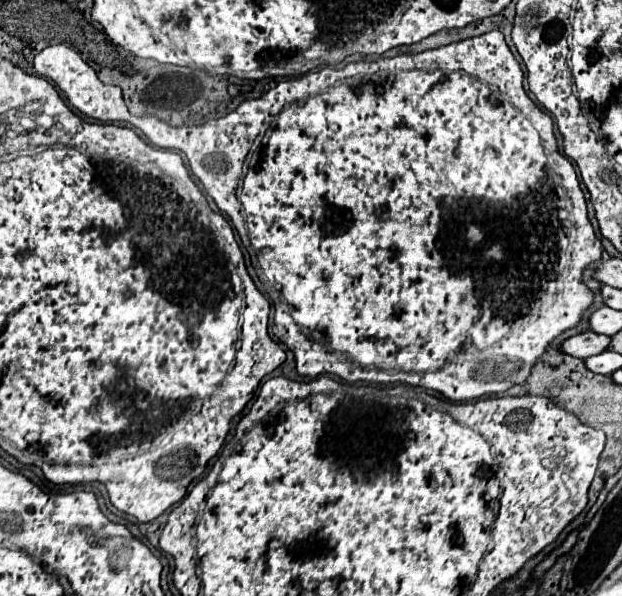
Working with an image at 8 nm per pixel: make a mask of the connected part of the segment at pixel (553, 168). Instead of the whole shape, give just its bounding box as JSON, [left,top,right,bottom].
[33,30,601,402]

